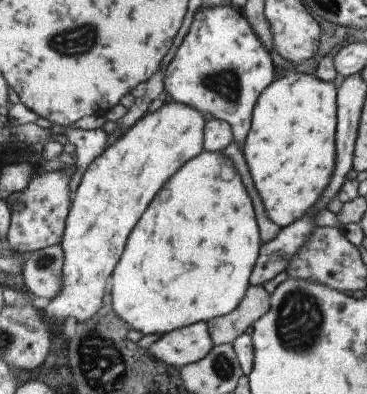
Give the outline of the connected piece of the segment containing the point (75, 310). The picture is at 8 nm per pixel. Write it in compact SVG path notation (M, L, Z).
M170 102L163 104L153 112L145 112L137 122L133 122L115 142L112 142L85 168L81 174L79 184L72 194L71 206L64 222L65 228L60 242L63 252L63 266L61 266L61 290L55 298L48 300L47 306L41 310L55 323L62 323L67 318L75 322L85 322L99 310L103 291L108 288L110 274L123 252L127 236L139 216L143 214L151 198L169 180L184 162L191 160L203 151L202 138L204 127L203 116L195 108Z

